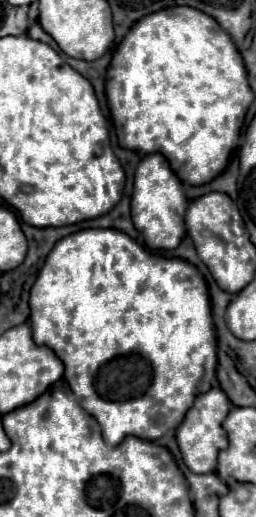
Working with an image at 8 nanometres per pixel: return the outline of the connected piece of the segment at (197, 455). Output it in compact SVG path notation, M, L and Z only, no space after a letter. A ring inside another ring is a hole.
M212 388L206 394L200 394L186 414L184 422L176 430L176 442L182 452L182 460L188 466L190 472L194 474L206 474L206 472L216 472L216 458L218 452L228 446L226 430L222 428L222 420L230 412L230 400L220 388Z

